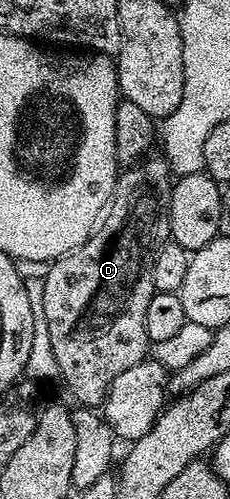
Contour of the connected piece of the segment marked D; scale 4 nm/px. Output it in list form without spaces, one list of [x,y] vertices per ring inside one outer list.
[[[146,157],[140,164],[118,173],[113,198],[97,229],[79,248],[56,259],[44,276],[43,298],[39,304],[47,316],[51,346],[55,351],[55,360],[59,363],[59,378],[69,385],[70,392],[85,408],[100,407],[115,376],[146,361],[151,350],[147,336],[147,308],[155,293],[153,261],[161,245],[170,241],[169,197],[173,191],[168,163],[164,157],[153,157]]]

